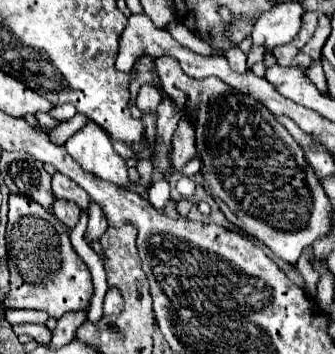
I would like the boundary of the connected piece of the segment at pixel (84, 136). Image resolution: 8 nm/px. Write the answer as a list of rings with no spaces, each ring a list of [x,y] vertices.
[[[92,121],[86,123],[64,143],[64,149],[84,171],[92,173],[94,177],[114,183],[122,189],[130,185],[126,161],[112,149],[110,137],[100,125]]]

